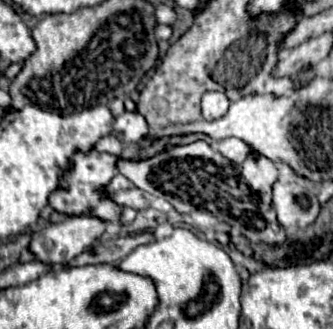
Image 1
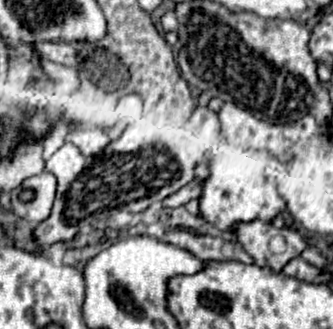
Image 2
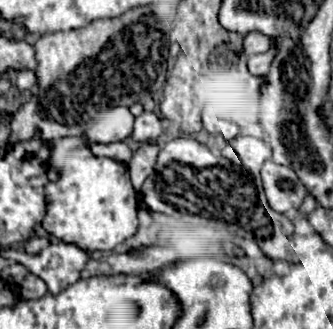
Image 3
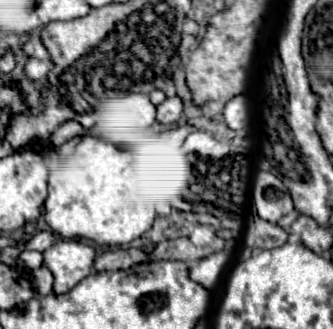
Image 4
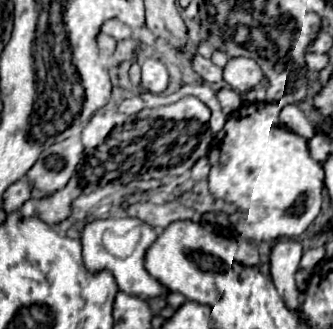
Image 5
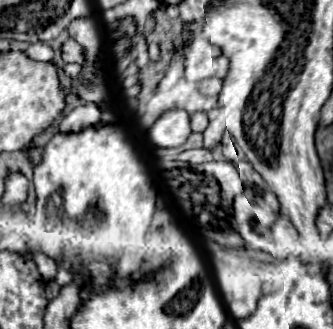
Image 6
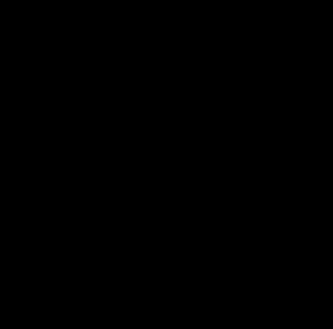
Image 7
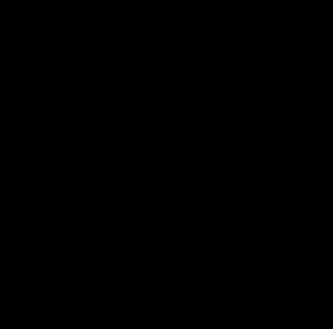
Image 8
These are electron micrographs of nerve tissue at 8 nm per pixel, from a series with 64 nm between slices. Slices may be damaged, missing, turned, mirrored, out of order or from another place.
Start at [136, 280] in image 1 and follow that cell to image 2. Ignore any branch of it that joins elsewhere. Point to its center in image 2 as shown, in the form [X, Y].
[297, 325]

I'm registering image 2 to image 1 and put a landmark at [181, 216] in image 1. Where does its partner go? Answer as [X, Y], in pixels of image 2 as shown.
[142, 214]

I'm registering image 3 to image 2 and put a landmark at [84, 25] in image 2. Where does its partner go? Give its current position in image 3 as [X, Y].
[249, 10]

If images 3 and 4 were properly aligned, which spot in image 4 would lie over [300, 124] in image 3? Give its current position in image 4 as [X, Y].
[277, 129]

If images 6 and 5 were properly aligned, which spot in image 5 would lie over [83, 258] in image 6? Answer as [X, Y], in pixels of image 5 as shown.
[280, 250]

